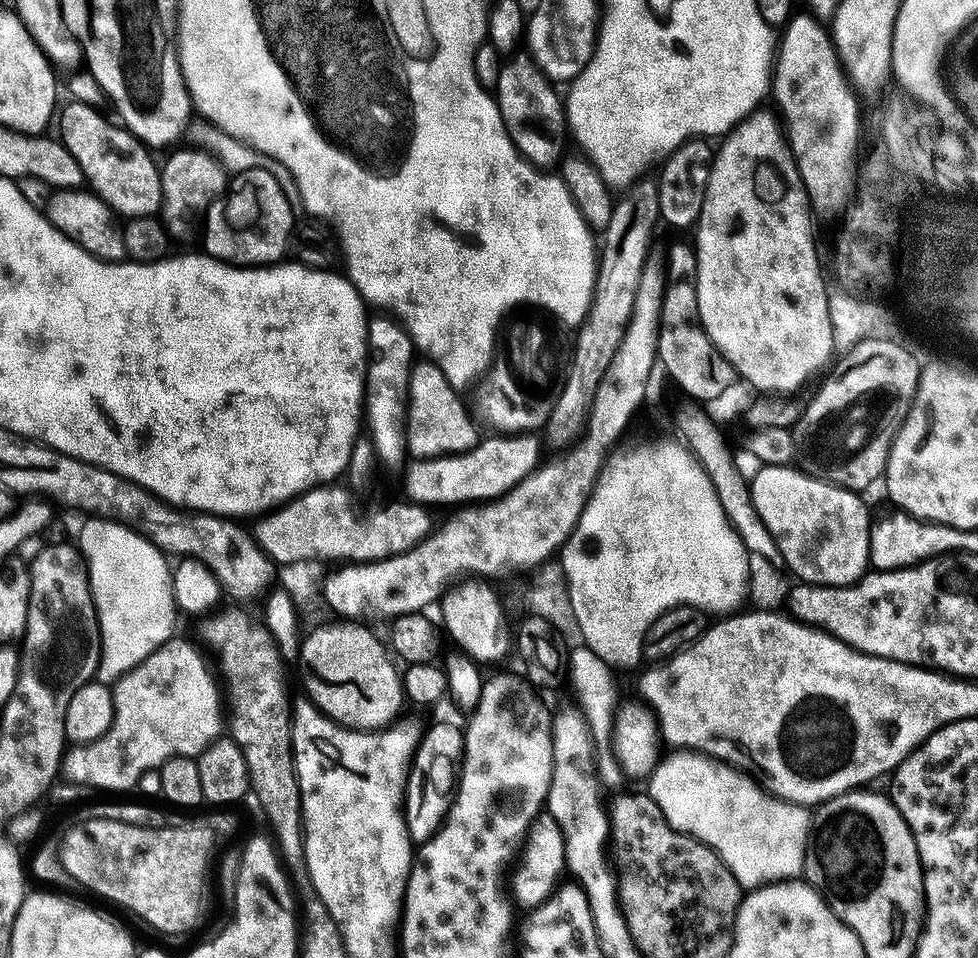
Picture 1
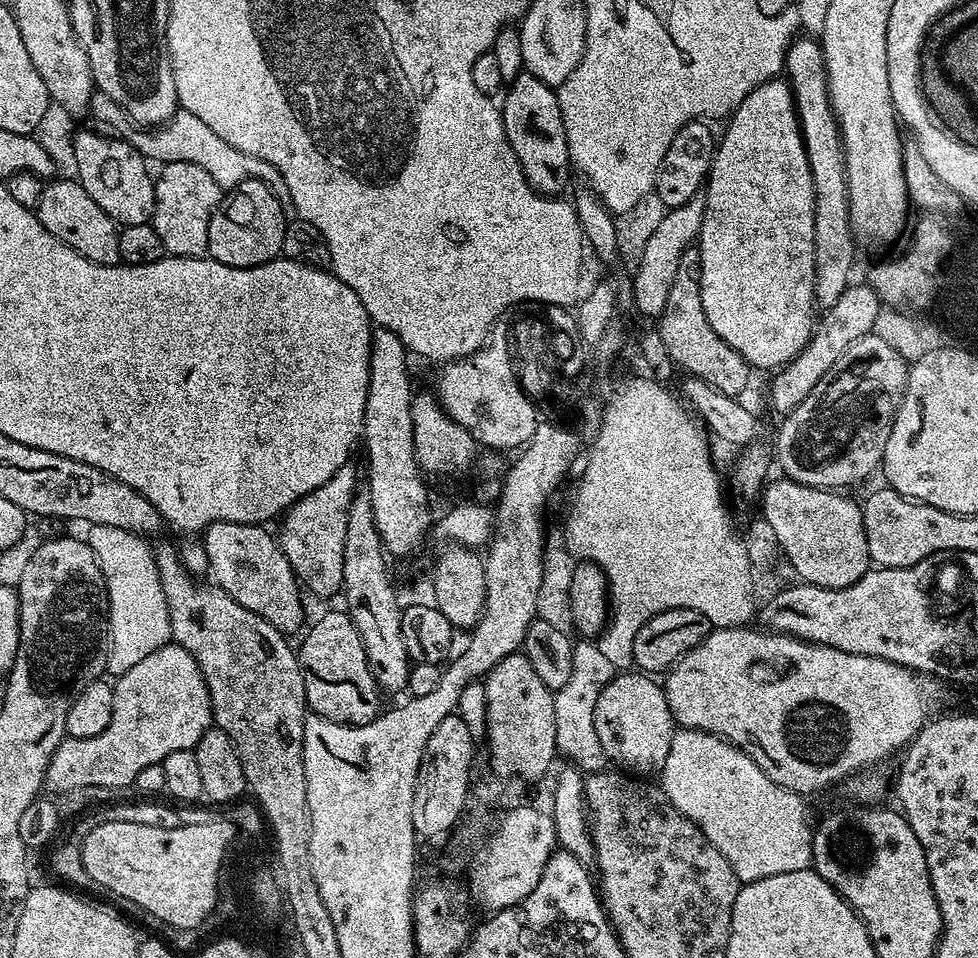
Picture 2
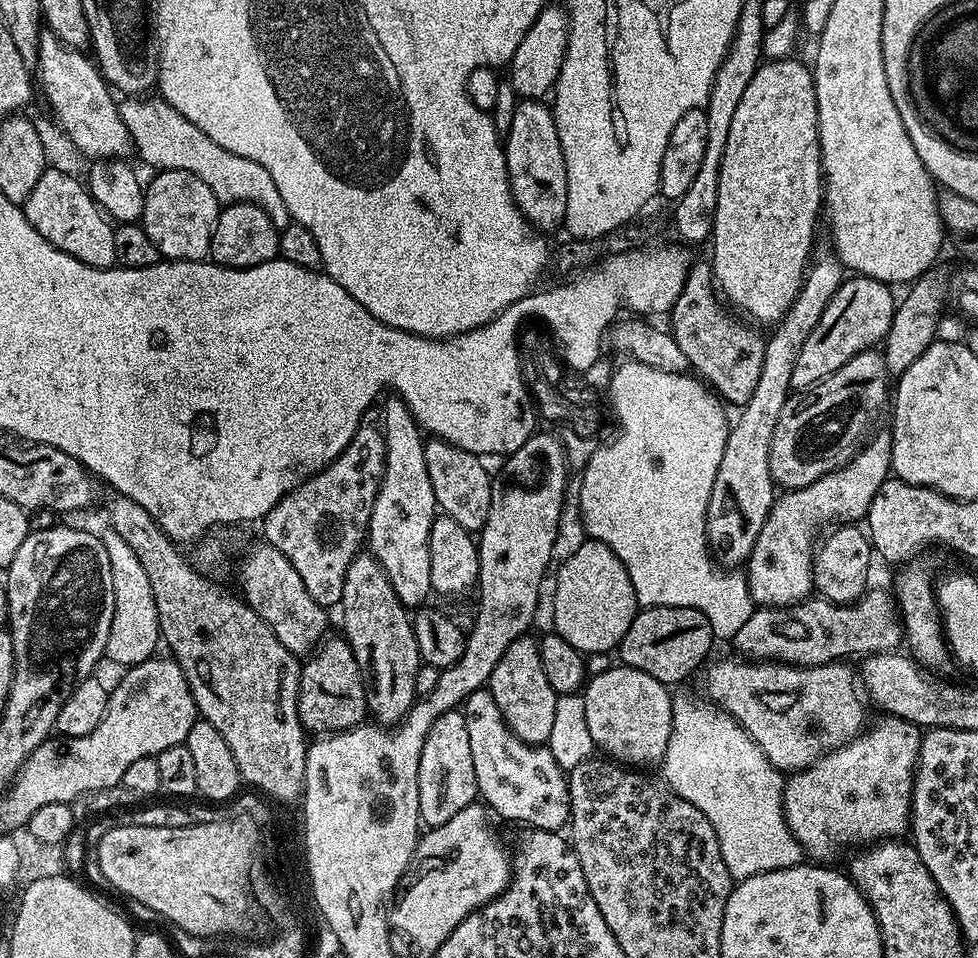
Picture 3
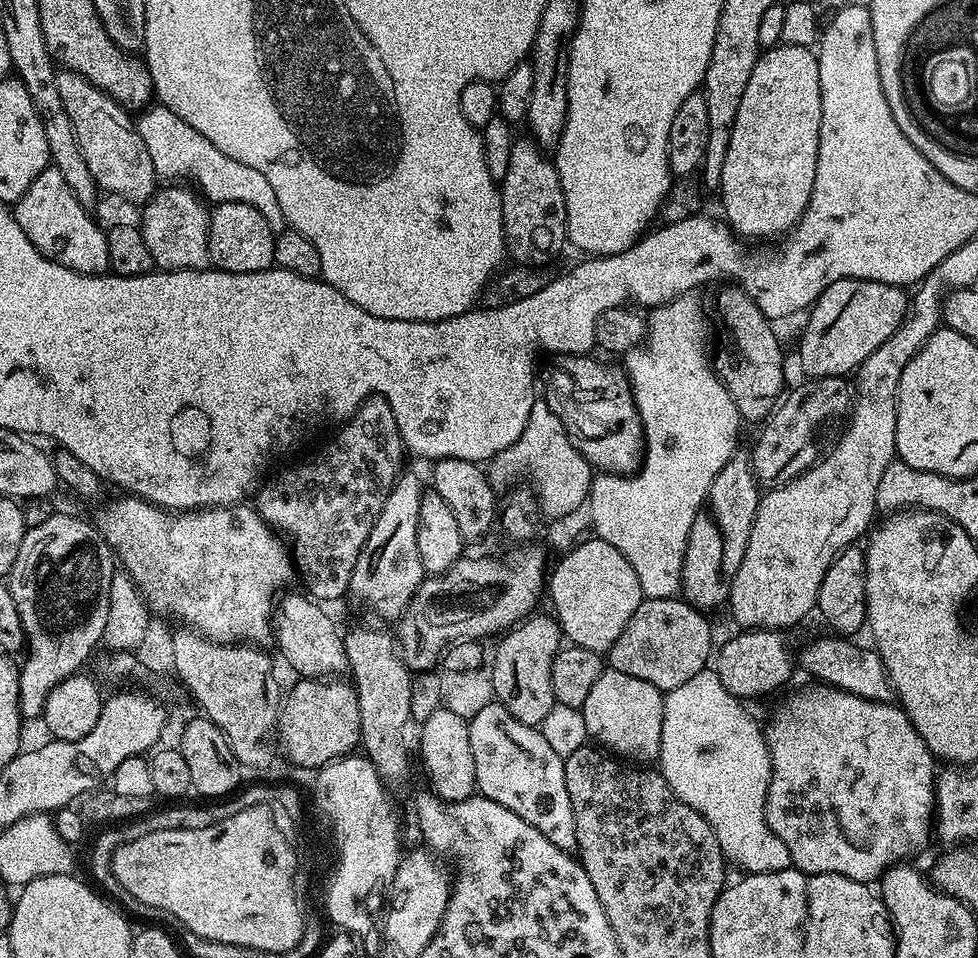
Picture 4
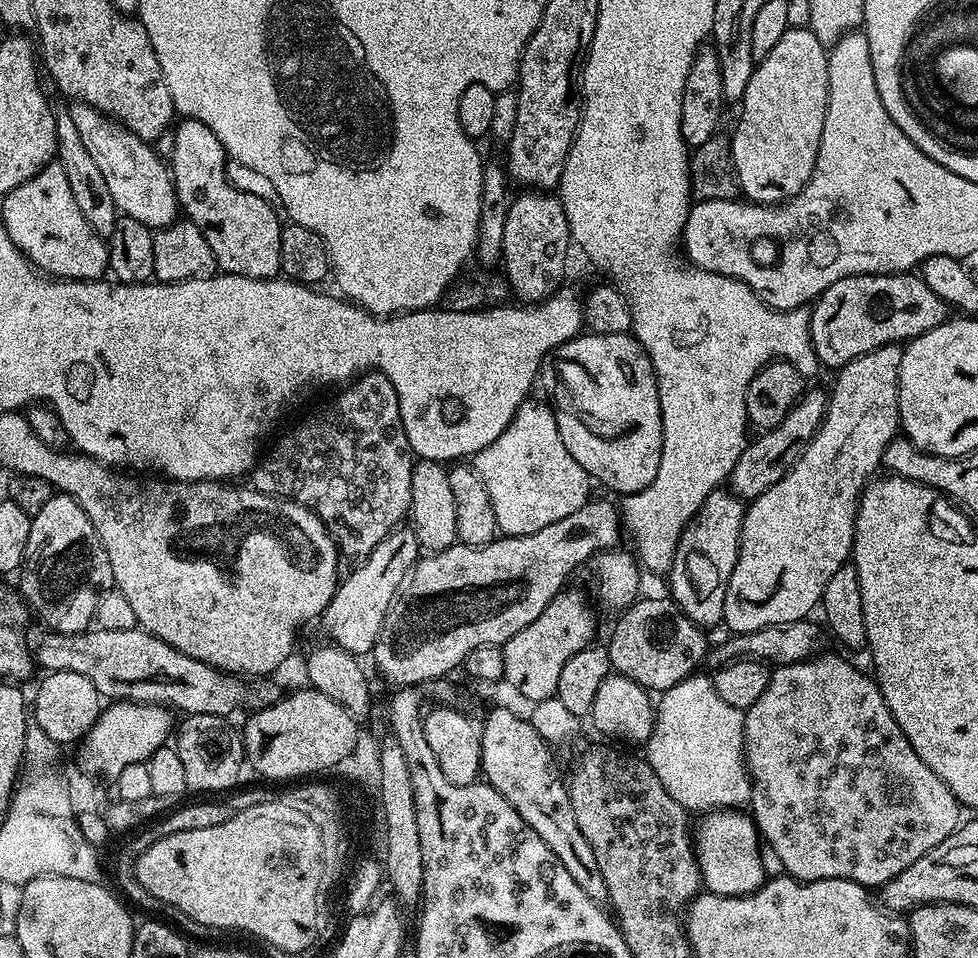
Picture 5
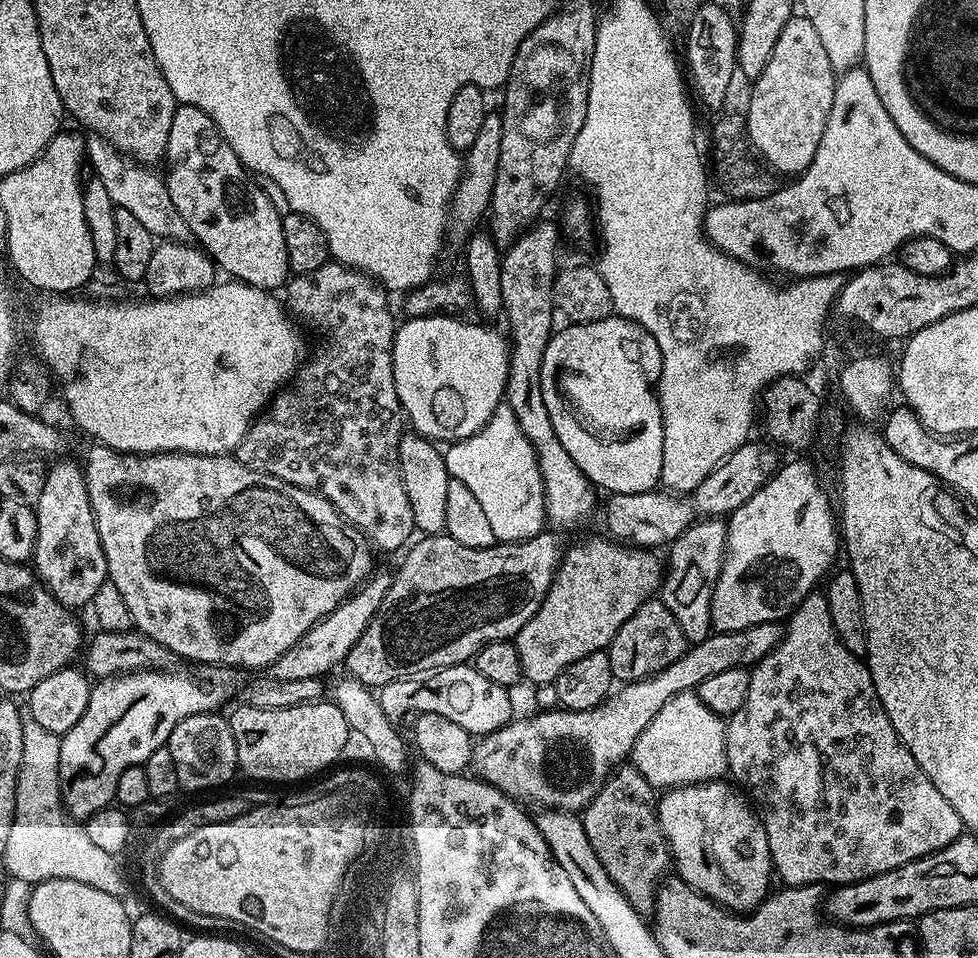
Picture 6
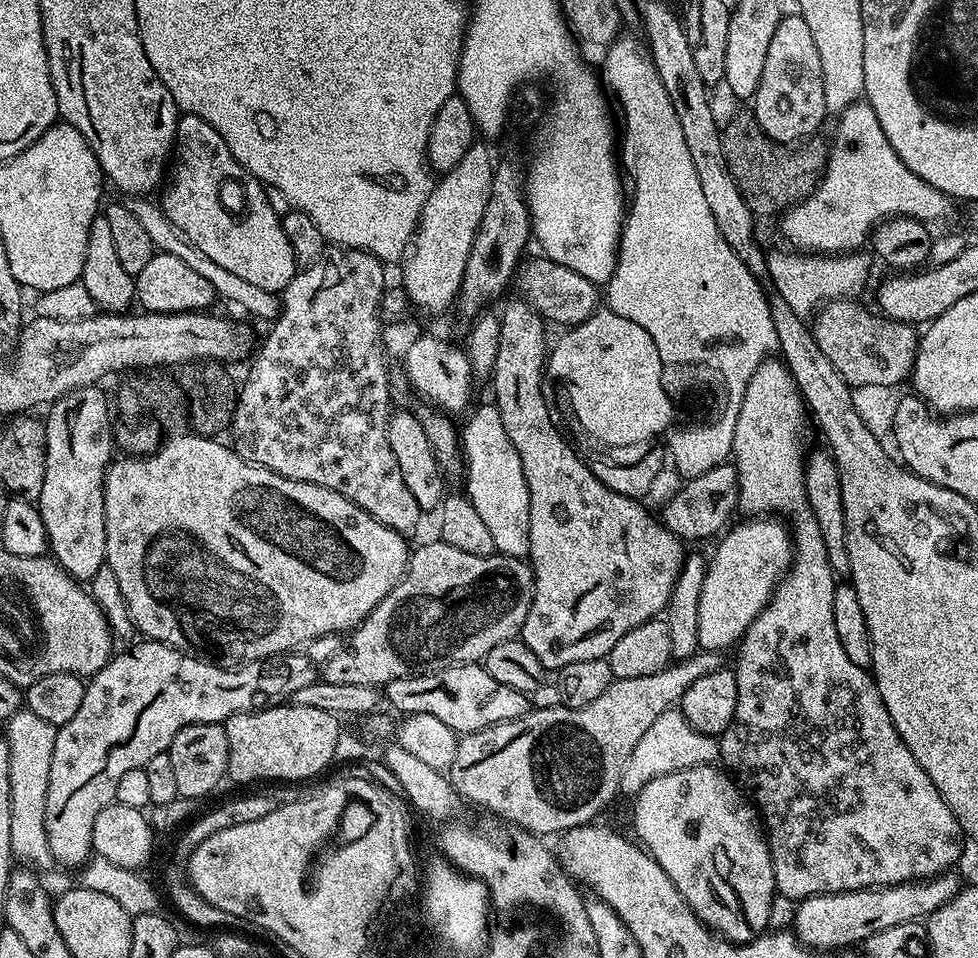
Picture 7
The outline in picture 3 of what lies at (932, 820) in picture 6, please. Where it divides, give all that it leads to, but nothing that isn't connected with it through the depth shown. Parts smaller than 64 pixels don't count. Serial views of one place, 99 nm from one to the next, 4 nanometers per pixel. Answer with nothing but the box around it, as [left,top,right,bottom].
[784,714,922,862]

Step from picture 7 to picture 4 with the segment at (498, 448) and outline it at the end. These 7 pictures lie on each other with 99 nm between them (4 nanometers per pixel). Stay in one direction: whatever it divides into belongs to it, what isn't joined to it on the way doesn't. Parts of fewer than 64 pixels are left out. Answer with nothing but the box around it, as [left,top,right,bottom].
[486,398,594,519]

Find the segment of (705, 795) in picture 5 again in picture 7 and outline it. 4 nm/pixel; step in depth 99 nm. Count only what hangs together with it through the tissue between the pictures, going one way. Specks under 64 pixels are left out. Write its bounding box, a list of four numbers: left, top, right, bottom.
[620,707,720,794]

